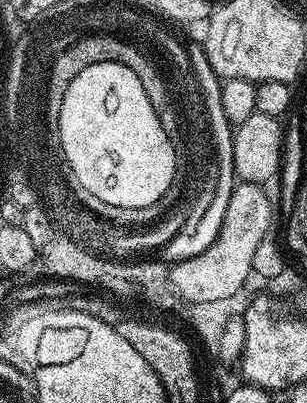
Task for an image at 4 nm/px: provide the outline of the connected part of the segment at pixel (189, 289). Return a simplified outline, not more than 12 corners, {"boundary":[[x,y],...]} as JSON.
{"boundary":[[237,182],[215,241],[175,262],[187,304],[235,298],[274,225],[257,183]]}

